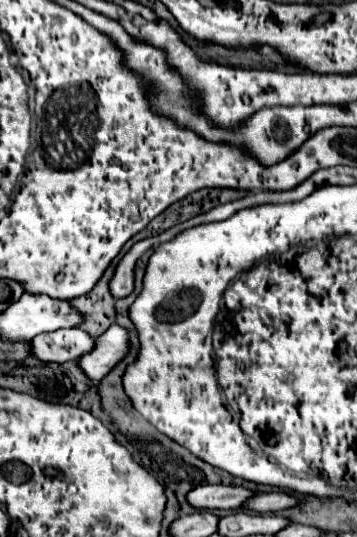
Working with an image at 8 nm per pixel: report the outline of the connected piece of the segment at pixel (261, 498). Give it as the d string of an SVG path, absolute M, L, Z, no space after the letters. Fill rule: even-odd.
M269 492L269 494L259 494L259 496L251 498L245 504L245 508L255 510L255 512L279 512L279 510L297 506L297 502L299 502L299 498L289 492Z

